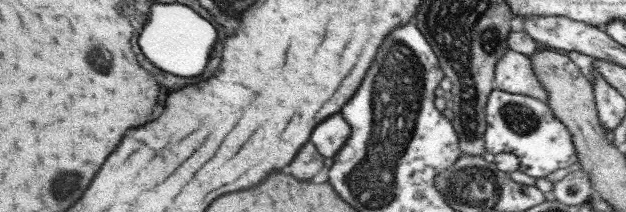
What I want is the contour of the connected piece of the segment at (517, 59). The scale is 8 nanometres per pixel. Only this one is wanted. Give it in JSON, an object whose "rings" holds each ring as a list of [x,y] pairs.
{"rings":[[[511,49],[504,52],[495,64],[494,87],[547,103],[547,91],[533,72],[529,56]]]}

